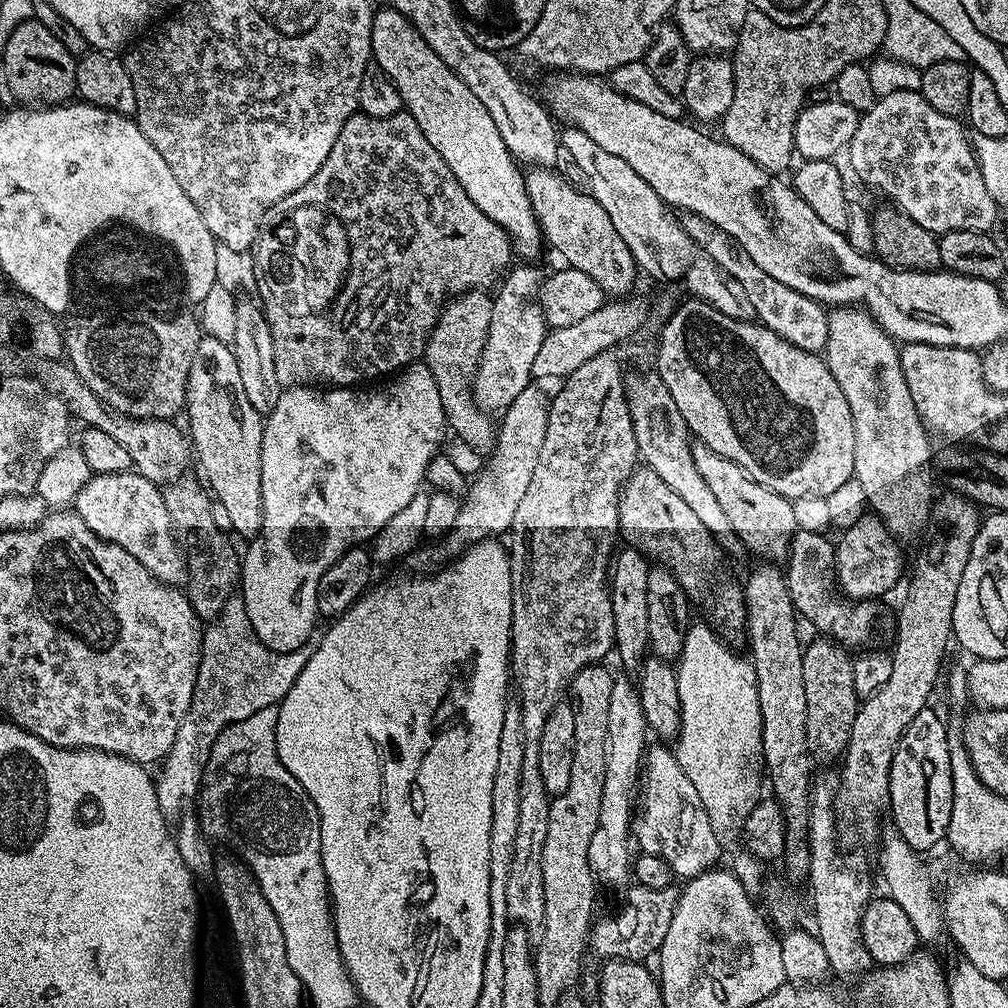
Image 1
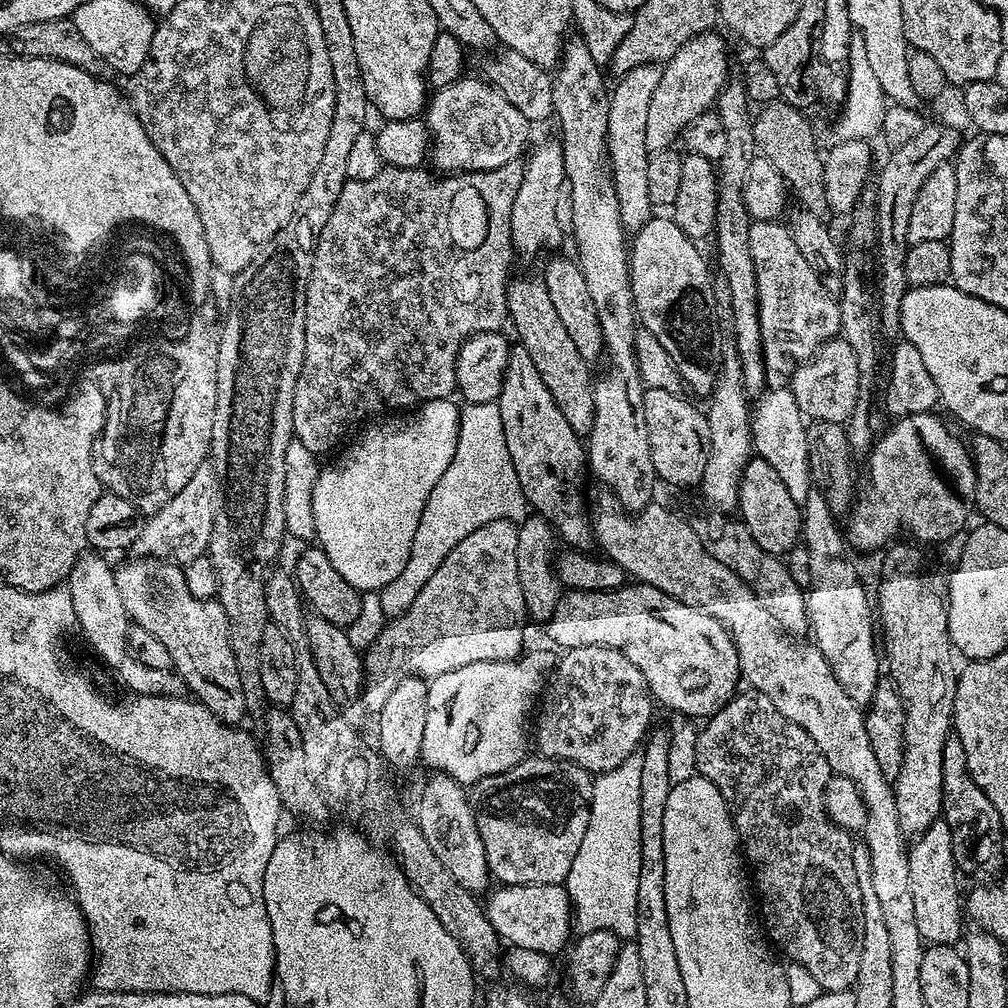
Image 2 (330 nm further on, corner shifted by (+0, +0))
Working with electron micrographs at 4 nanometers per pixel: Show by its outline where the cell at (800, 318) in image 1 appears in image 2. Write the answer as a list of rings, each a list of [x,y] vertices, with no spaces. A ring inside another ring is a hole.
[[[842,338],[827,340],[810,362],[799,364],[791,373],[790,391],[794,394],[794,402],[803,410],[809,421],[834,422],[844,424],[851,416],[856,415],[856,403],[860,393],[860,375],[858,374],[858,358],[854,358],[854,350],[850,350],[850,342]]]

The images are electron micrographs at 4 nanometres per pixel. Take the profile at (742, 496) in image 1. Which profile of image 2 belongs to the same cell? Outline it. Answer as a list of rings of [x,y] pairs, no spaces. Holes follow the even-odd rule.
[[[649,388],[644,389],[644,409],[646,410],[646,434],[650,434],[650,458],[654,458],[654,470],[656,471],[657,477],[661,481],[664,480],[668,484],[677,484],[678,487],[684,488],[687,484],[692,484],[692,486],[699,485],[700,479],[704,476],[704,471],[706,470],[706,458],[708,457],[708,451],[710,450],[710,430],[708,429],[708,418],[703,411],[700,412],[691,404],[688,400],[683,400],[683,395],[667,392],[661,388]]]

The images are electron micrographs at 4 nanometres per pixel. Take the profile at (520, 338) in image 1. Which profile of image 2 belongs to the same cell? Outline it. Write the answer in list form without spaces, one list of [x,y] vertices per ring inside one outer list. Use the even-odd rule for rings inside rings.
[[[559,139],[540,140],[531,145],[527,149],[526,159],[523,161],[524,177],[522,184],[518,186],[518,194],[514,198],[514,210],[510,218],[510,226],[512,227],[512,246],[517,253],[520,252],[524,256],[536,256],[540,252],[540,248],[552,248],[548,250],[556,250],[562,239],[562,233],[558,226],[558,213],[554,210],[558,207],[558,198],[560,197],[560,187],[564,185],[564,155],[560,149]]]

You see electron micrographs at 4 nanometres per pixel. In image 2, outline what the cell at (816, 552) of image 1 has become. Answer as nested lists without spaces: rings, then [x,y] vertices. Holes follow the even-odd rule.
[[[759,458],[749,460],[742,474],[742,482],[738,490],[740,502],[738,505],[739,519],[750,530],[750,538],[762,546],[770,554],[783,557],[792,551],[801,539],[801,505],[790,498],[782,477],[770,466],[770,462]]]

